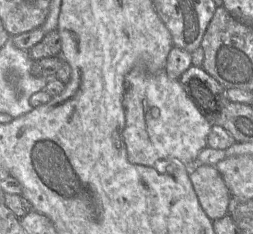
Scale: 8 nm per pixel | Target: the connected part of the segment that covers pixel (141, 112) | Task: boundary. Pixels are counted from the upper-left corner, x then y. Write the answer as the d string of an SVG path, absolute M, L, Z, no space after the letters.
M142 68L132 69L125 77L123 97L125 128L123 139L127 158L132 164L155 168L165 173L162 159L178 160L187 168L197 163L199 152L208 146L212 124L187 96L179 79L170 78L165 70L151 74Z

